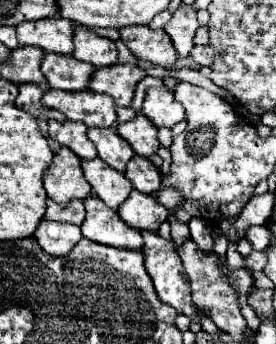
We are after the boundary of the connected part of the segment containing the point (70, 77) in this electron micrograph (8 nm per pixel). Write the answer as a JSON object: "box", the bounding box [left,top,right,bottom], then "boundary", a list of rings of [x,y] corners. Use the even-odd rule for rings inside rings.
{"box":[41,54,95,92],"boundary":[[[45,54],[41,64],[41,72],[45,74],[49,86],[69,92],[85,90],[93,76],[93,70],[95,68],[91,64],[63,54]]]}

